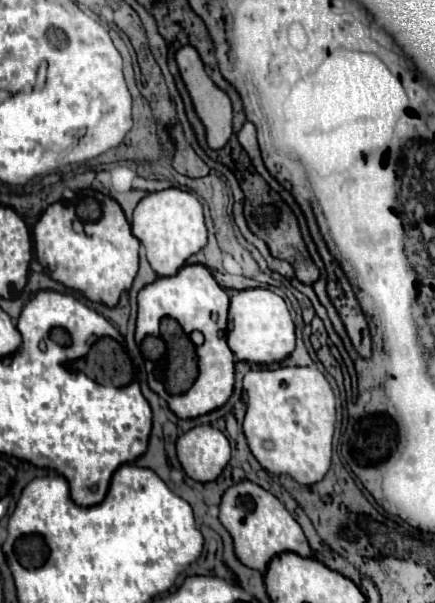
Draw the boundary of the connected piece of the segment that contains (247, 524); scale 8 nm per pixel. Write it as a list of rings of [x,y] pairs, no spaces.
[[[243,479],[237,485],[229,487],[221,497],[219,509],[221,509],[219,521],[231,533],[235,555],[245,567],[265,571],[271,557],[275,557],[283,551],[291,551],[301,557],[311,557],[309,543],[307,543],[299,523],[289,515],[285,505],[275,495],[271,495],[257,483]]]

